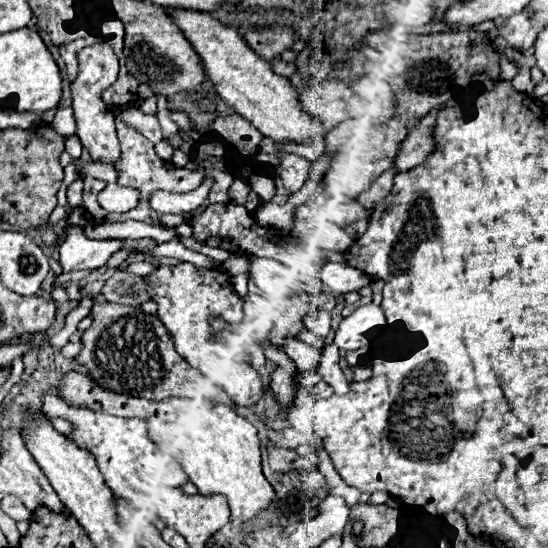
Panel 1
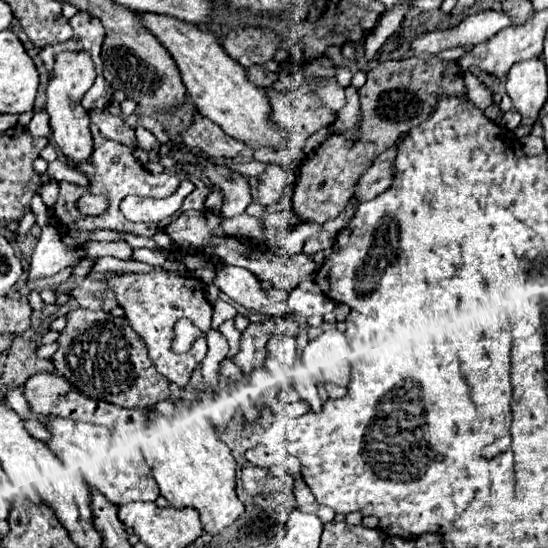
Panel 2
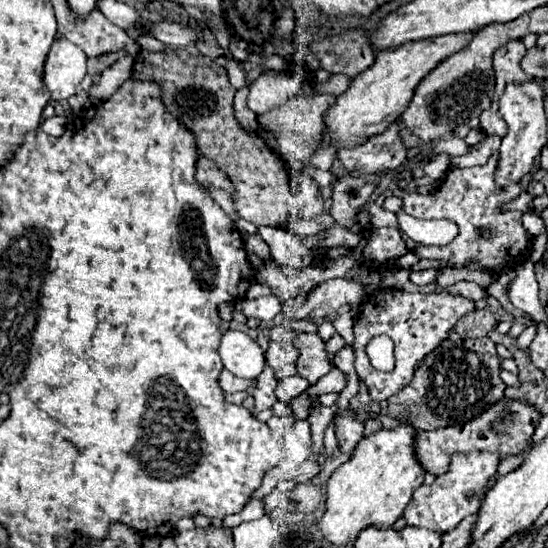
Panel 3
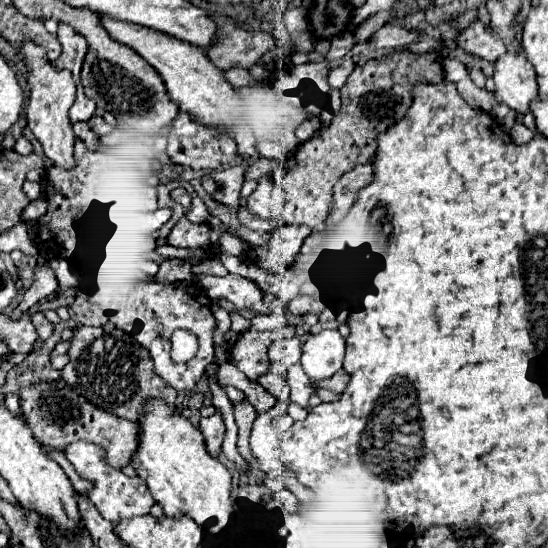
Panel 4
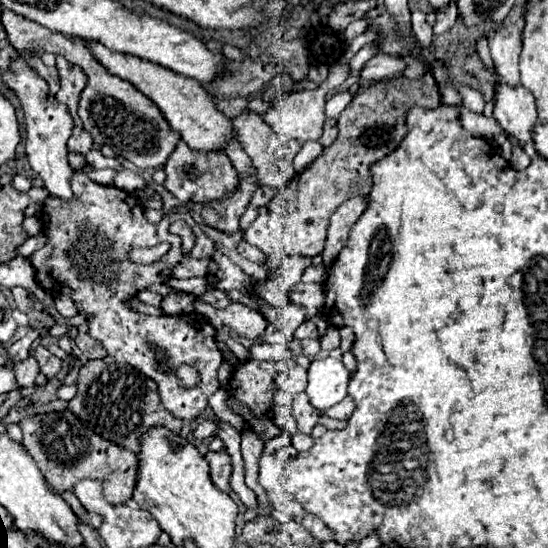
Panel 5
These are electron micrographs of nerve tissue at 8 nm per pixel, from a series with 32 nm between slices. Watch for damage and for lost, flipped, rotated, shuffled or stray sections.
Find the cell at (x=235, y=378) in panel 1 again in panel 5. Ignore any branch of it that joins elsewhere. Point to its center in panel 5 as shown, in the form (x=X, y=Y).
(x=220, y=462)

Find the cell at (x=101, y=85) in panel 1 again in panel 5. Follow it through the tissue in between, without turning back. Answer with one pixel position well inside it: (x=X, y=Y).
(x=49, y=125)

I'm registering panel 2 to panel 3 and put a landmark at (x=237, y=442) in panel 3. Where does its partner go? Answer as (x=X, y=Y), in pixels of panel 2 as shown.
(x=330, y=435)

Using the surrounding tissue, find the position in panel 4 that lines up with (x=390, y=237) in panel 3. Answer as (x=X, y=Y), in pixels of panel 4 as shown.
(x=181, y=230)

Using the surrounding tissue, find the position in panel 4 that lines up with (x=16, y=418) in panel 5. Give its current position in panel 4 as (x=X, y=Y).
(x=11, y=382)

